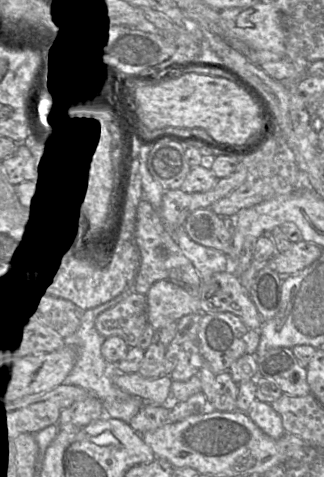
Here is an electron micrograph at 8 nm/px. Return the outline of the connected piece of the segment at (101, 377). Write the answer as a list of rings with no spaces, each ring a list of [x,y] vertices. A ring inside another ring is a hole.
[[[132,285],[131,288],[127,288],[112,300],[81,313],[80,325],[74,333],[75,343],[78,346],[78,359],[64,382],[65,384],[88,390],[102,401],[106,416],[119,419],[127,424],[129,424],[131,419],[139,412],[143,400],[121,390],[113,383],[112,373],[116,367],[110,365],[102,355],[102,345],[106,338],[96,329],[95,321],[102,312],[112,308],[131,293],[138,293],[135,292],[134,289],[132,290]]]

